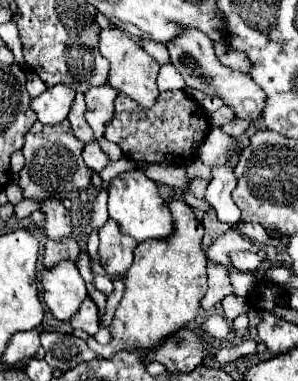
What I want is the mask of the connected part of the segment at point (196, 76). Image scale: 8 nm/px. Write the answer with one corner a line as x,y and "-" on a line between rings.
190,30
184,36
180,34
174,42
168,44
168,52
170,52
170,62
178,68
188,88
196,88
196,90
202,90
204,94
220,96
222,102
234,110
234,116
240,120
246,120
248,124
254,124
262,116
266,92
262,92
262,88
258,88
258,84
254,84
254,80
248,74
222,66
206,34
202,34
200,30
194,30
194,32

